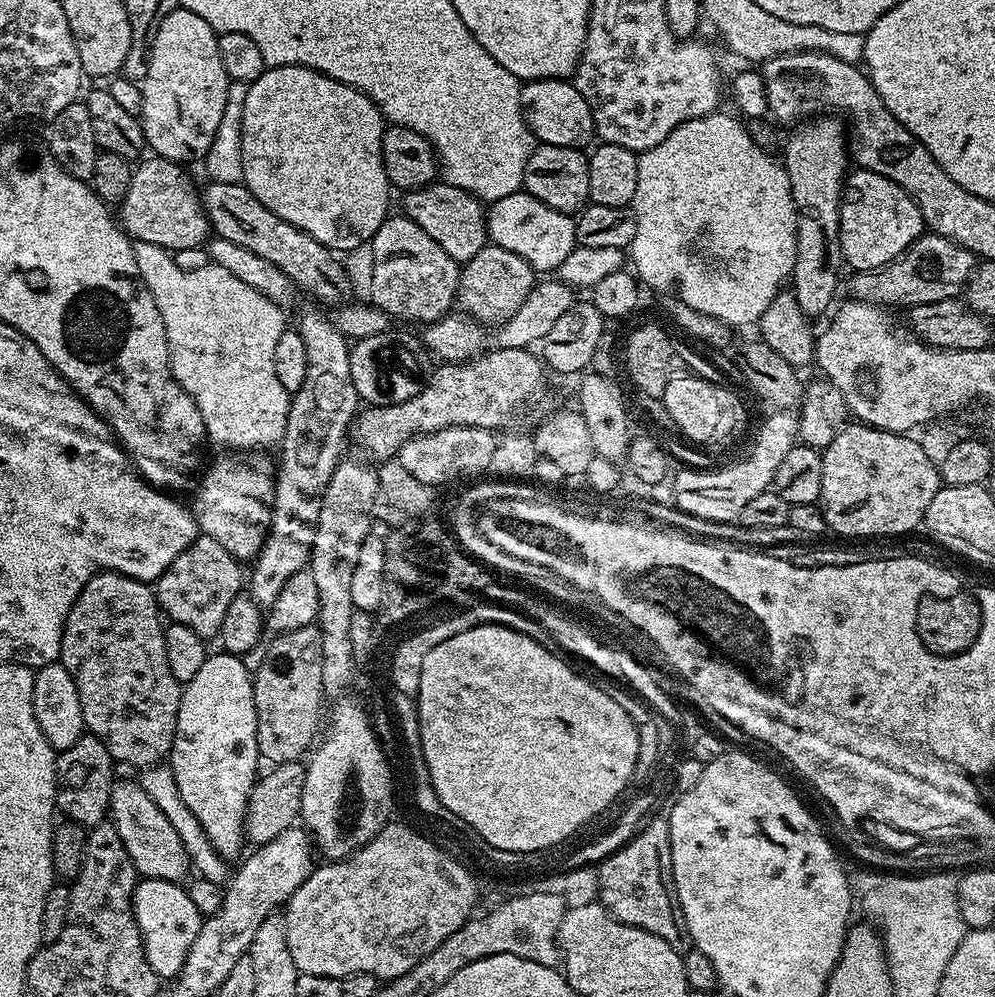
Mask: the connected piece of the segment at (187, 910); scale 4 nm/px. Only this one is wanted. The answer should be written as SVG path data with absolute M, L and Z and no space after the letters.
M153 876L141 879L132 889L132 917L136 919L150 970L154 970L157 978L179 976L190 954L190 946L194 946L194 938L198 938L198 930L205 922L205 917L200 915L198 907L191 901L185 885Z

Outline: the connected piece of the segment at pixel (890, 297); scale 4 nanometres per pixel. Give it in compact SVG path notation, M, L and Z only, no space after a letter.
M925 231L901 256L886 262L886 266L872 272L853 271L848 280L847 295L854 300L881 306L933 304L959 297L977 267L977 257L970 250L936 232Z

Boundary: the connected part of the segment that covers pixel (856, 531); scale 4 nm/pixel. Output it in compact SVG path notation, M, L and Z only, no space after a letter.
M852 422L822 450L822 488L818 504L832 532L840 536L862 536L858 538L900 538L923 525L926 506L930 506L934 494L938 494L942 481L937 461L932 461L927 450L912 438L908 434L884 432L870 424Z

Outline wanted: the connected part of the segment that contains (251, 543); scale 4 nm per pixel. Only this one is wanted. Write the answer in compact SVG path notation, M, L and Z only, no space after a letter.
M220 454L216 461L203 469L199 477L200 485L192 496L190 511L196 520L196 527L203 535L214 538L218 546L222 546L235 560L241 562L255 561L256 555L262 550L264 539L268 536L268 526L272 522L272 510L269 497L274 491L274 464L263 460L260 454Z

